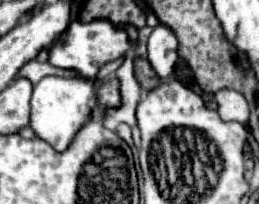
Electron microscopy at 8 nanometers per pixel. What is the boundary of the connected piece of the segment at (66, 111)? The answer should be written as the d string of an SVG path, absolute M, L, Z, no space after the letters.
M44 77L34 85L32 91L32 111L30 111L30 127L32 131L50 143L56 151L64 151L80 127L86 123L92 111L92 97L94 97L94 83L84 79L70 79L70 77Z

